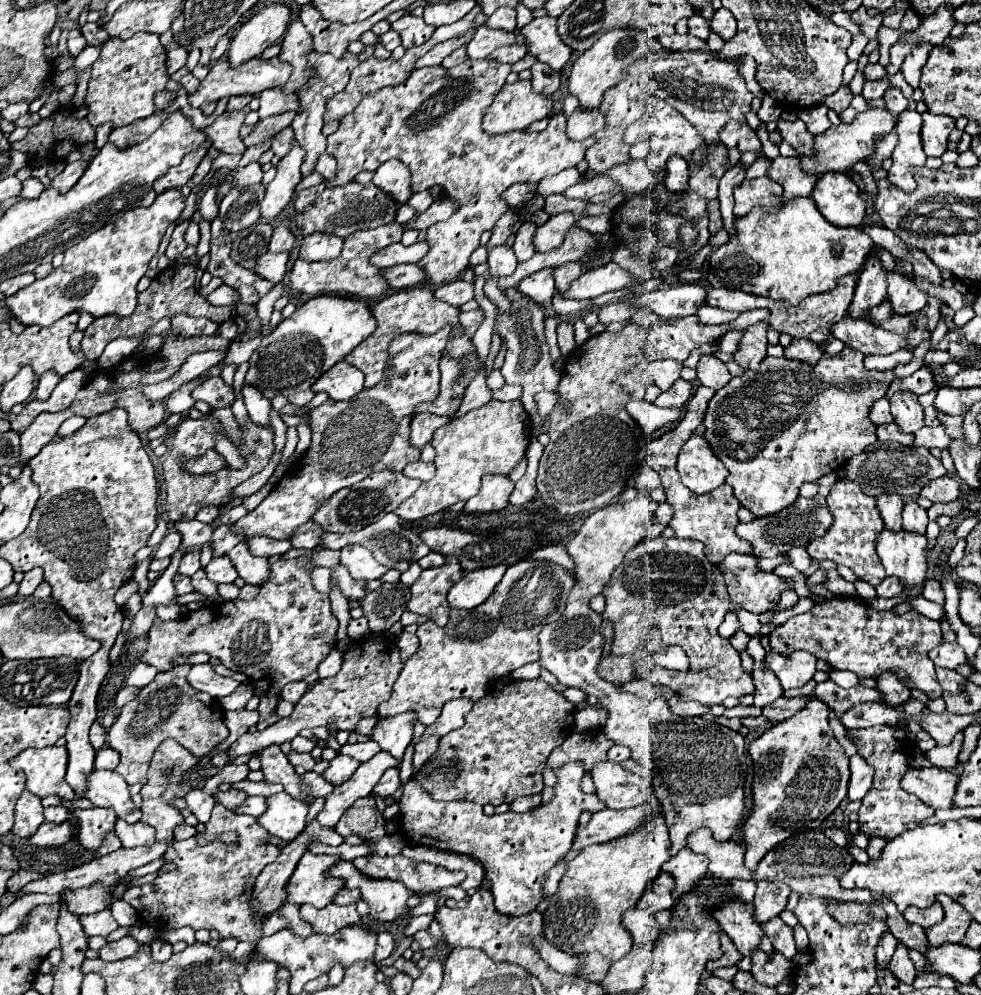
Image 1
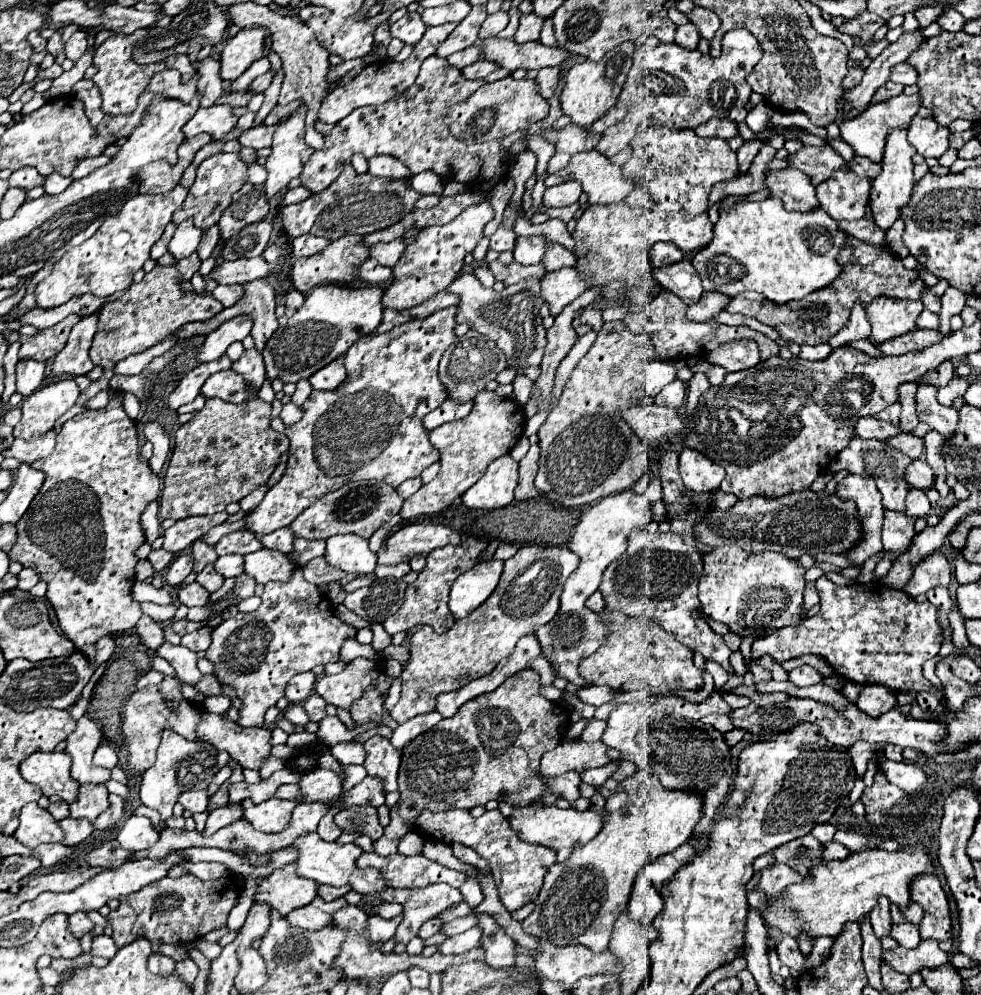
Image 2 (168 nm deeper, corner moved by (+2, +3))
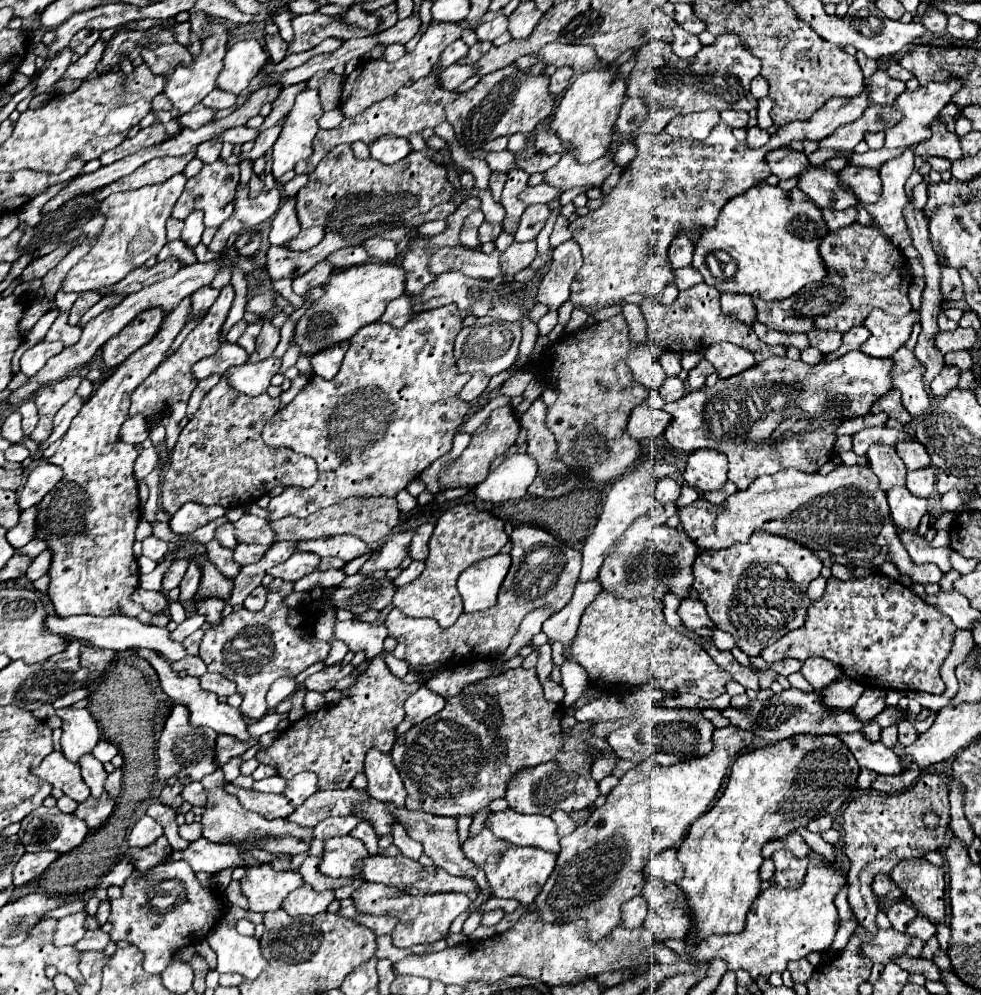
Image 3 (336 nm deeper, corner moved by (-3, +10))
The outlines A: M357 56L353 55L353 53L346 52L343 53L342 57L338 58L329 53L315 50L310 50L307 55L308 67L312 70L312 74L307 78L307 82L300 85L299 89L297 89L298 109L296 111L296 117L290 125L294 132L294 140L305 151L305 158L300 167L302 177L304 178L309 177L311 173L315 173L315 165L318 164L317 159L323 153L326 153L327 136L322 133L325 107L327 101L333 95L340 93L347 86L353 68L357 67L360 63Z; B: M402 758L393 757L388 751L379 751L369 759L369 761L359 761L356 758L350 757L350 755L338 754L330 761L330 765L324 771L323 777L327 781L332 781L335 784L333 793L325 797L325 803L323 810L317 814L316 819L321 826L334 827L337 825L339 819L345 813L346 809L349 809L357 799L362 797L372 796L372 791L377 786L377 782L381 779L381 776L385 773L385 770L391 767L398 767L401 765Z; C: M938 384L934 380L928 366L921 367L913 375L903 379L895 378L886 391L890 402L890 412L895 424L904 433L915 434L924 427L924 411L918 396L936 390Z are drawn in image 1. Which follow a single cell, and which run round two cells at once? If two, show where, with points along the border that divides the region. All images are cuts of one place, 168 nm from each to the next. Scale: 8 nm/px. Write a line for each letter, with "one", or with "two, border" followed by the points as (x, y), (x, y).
A: one
B: two, border (361, 761), (348, 778), (335, 786)
C: two, border (917, 396), (909, 391), (898, 391), (890, 399)

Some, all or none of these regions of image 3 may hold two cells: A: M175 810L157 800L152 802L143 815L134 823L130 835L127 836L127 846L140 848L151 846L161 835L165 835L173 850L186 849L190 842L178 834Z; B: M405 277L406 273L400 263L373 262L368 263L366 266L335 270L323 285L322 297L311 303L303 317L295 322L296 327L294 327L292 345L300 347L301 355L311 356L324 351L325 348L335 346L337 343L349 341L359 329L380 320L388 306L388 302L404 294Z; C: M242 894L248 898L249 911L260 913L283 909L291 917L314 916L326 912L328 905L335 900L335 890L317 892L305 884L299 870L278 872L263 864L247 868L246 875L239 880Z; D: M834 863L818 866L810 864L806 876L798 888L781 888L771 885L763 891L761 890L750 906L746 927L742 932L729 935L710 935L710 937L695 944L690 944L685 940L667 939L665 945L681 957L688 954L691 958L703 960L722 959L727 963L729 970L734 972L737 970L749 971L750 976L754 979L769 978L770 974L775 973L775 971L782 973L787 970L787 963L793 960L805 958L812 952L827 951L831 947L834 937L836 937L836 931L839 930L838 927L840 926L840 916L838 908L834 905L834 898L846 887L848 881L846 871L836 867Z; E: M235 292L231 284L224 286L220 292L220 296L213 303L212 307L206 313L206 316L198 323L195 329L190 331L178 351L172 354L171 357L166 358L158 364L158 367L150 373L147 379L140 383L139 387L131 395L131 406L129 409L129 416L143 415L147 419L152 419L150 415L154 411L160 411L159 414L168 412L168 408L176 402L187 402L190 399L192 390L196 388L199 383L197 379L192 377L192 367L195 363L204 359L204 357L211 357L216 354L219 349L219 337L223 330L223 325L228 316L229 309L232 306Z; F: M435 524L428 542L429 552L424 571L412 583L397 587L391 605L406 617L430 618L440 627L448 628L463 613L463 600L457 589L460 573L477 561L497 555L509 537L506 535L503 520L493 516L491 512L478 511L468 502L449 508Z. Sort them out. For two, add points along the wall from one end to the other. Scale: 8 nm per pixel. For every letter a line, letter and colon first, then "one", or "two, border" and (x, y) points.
A: two, border (147, 814), (160, 825), (163, 834)
B: one
C: two, border (305, 884), (296, 888), (281, 903), (281, 907)
D: one
E: one
F: one

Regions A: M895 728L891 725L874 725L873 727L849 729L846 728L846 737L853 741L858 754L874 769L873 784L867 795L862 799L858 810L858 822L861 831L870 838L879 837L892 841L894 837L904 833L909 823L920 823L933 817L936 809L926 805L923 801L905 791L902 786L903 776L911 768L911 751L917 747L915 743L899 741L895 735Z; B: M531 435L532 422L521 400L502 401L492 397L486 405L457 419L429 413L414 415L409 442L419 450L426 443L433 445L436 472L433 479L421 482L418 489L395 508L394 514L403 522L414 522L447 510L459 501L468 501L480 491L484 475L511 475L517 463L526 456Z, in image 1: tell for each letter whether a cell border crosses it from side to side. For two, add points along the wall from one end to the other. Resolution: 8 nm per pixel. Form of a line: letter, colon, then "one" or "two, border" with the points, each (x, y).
A: one
B: two, border (452, 420), (440, 426), (432, 434), (430, 442)

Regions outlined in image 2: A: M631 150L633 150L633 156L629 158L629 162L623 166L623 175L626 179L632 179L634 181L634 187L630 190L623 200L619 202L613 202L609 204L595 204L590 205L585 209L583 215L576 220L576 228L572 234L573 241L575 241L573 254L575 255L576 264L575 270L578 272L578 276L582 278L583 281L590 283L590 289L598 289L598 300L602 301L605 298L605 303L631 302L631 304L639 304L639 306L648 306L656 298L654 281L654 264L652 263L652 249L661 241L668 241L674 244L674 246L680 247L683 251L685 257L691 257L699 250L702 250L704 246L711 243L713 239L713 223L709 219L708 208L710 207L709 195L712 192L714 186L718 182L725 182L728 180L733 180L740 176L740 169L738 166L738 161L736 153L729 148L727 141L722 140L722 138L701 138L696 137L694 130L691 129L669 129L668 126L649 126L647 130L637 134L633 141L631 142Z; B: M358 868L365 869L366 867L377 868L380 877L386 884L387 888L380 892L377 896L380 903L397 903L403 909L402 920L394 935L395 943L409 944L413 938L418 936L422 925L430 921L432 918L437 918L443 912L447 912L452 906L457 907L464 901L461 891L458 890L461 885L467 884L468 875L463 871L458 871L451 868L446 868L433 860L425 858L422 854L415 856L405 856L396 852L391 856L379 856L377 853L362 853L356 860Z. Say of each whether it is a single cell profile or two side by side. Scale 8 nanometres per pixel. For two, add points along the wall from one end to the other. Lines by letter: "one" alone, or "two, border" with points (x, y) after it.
A: one
B: two, border (387, 887), (421, 888), (426, 885), (443, 882), (457, 889)

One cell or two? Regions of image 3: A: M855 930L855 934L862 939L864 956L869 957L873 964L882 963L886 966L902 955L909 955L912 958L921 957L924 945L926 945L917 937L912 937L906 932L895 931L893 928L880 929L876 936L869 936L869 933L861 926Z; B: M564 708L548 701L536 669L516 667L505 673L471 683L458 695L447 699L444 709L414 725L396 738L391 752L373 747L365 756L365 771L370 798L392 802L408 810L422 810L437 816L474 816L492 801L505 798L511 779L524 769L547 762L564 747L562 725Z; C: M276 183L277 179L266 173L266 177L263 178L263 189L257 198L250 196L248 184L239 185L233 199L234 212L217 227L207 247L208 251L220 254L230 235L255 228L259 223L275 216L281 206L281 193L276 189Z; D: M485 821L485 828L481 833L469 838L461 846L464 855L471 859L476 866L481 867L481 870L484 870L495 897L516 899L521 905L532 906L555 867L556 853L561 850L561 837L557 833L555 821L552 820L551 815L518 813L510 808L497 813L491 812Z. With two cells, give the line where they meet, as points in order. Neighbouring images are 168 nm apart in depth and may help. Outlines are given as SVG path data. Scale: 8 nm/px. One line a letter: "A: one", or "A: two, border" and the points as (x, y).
A: one
B: two, border (391, 752), (392, 761), (406, 792), (405, 806)
C: one
D: two, border (485, 826), (497, 837), (516, 845), (537, 846), (540, 849), (555, 853)

